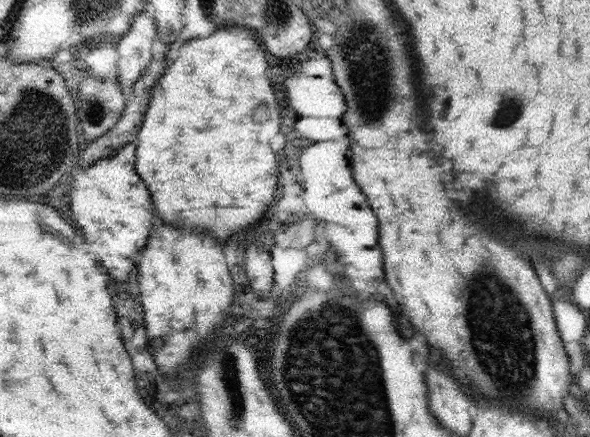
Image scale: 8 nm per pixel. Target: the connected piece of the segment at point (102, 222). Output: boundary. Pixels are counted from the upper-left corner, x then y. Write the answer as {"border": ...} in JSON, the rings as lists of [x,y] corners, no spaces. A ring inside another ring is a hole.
{"border":[[[124,144],[120,150],[84,166],[74,168],[74,174],[70,176],[74,180],[70,190],[70,212],[78,228],[84,232],[84,240],[88,244],[88,252],[106,268],[108,276],[116,282],[124,282],[134,266],[134,254],[144,246],[148,238],[148,230],[152,226],[152,208],[148,198],[148,188],[144,188],[144,182],[140,182],[140,176],[136,174],[136,144]]]}

